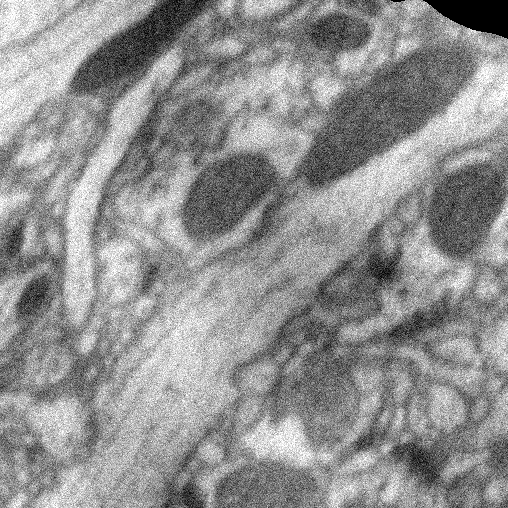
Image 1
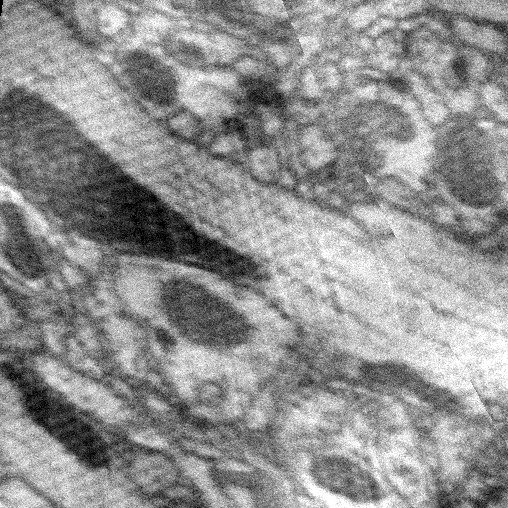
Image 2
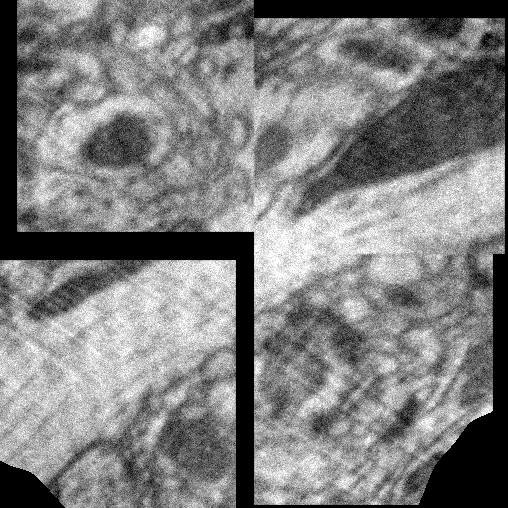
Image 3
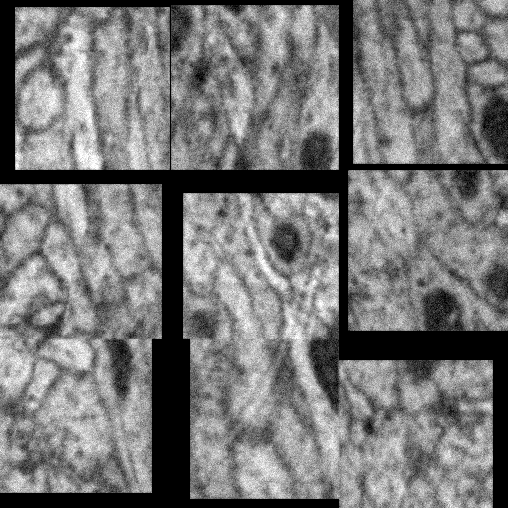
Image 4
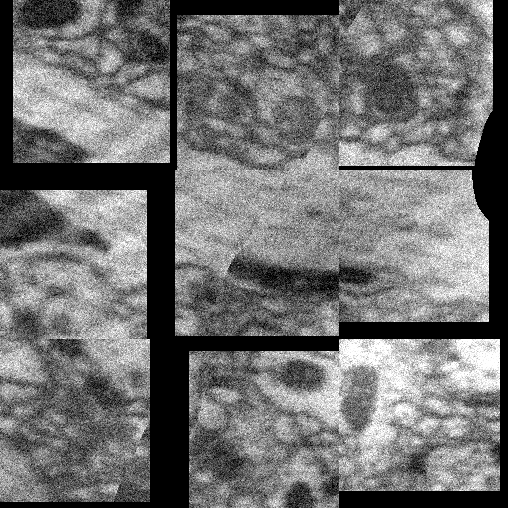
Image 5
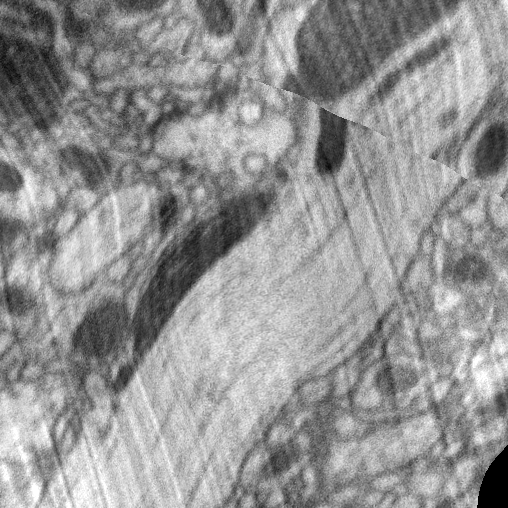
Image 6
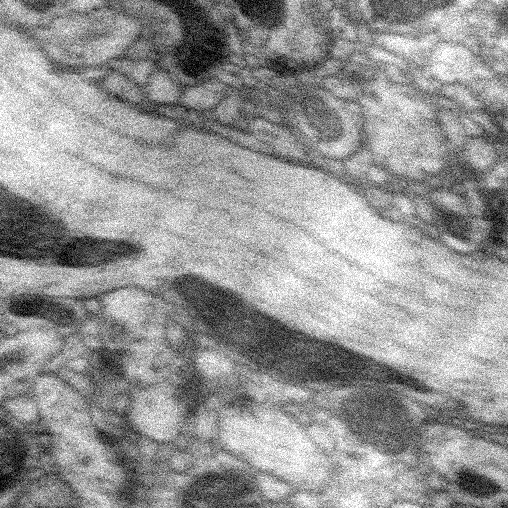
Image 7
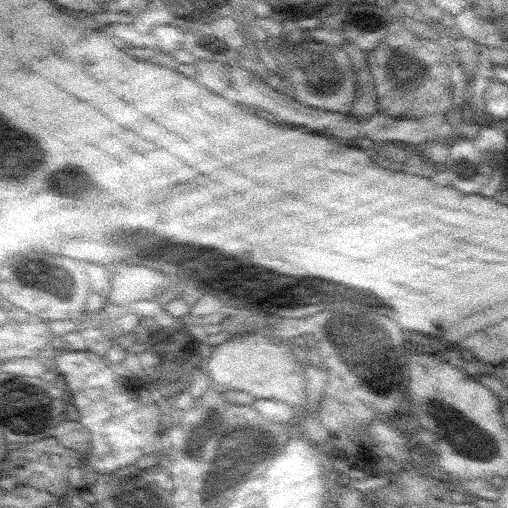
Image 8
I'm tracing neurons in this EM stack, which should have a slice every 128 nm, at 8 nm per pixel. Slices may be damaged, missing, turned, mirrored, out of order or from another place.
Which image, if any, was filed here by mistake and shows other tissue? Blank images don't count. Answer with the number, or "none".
4

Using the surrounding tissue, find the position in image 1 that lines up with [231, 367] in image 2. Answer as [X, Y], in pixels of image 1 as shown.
[162, 208]

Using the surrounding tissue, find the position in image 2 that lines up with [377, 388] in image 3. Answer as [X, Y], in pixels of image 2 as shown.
[364, 62]

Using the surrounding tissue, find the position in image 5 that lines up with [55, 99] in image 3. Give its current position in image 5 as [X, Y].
[328, 440]

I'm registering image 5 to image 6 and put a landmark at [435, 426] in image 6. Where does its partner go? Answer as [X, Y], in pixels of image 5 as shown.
[331, 45]

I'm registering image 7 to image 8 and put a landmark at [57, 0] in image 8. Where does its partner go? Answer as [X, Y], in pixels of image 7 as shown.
[50, 54]

